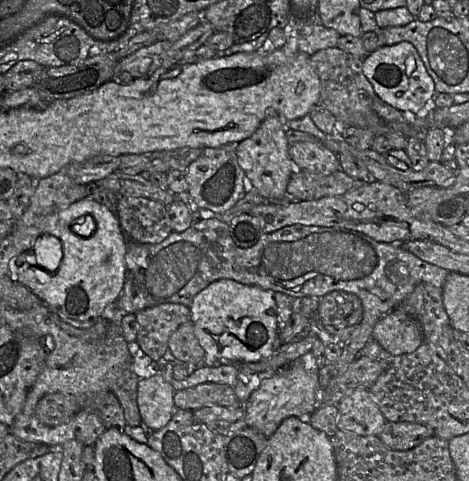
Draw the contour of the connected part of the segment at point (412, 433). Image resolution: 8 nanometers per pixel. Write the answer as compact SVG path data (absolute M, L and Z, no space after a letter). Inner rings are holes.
M387 421L378 437L390 449L404 451L418 446L433 435L433 429L427 425Z

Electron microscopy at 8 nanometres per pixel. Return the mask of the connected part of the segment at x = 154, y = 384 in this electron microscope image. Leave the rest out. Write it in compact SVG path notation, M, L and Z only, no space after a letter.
M161 373L147 379L140 379L137 402L141 424L154 431L166 426L176 410L174 393L174 388Z

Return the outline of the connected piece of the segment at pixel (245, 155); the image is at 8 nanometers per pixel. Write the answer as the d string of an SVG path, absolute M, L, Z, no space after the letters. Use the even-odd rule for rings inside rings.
M269 115L250 137L235 146L238 163L245 173L246 181L254 191L273 203L293 202L287 200L286 188L296 168L289 154L286 130L287 126L279 116Z

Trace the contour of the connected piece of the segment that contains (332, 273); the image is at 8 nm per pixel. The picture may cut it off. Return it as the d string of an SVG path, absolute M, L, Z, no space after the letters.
M214 217L210 219L202 219L198 223L193 223L188 229L183 232L174 232L158 244L145 244L132 242L127 240L127 252L126 252L126 277L124 288L121 296L117 301L117 305L125 313L134 313L157 306L164 303L178 303L190 307L193 298L204 288L206 288L210 283L221 280L229 279L239 282L244 285L258 286L264 290L272 291L273 293L279 292L289 295L294 298L303 298L305 296L321 298L324 295L333 291L344 291L357 295L363 305L363 319L362 324L374 326L376 322L383 317L385 314L393 310L398 304L407 297L414 288L421 282L427 282L436 287L442 288L445 282L445 278L449 271L438 267L436 265L430 264L426 261L421 260L411 252L407 251L405 248L399 245L393 245L390 243L384 243L376 241L369 236L346 228L332 228L332 227L319 227L319 226L306 226L306 225L292 225L283 227L272 233L263 233L258 240L258 242L250 248L240 248L238 247L230 234L229 225Z

